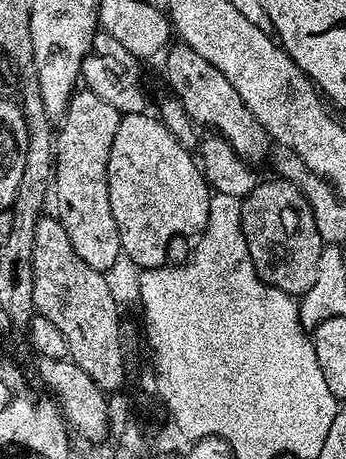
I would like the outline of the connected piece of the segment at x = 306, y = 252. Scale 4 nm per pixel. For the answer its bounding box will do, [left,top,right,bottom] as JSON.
[242,178,326,297]

